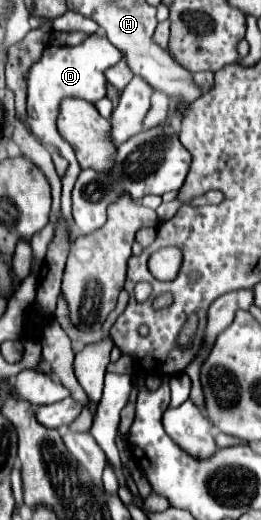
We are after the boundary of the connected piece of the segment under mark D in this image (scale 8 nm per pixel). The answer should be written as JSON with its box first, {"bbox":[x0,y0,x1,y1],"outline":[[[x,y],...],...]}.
{"bbox":[27,33,121,242],"outline":[[[101,33],[89,37],[85,43],[77,45],[77,47],[47,47],[41,61],[35,63],[29,71],[29,91],[27,91],[27,127],[29,131],[47,147],[55,149],[63,159],[67,159],[69,167],[66,174],[61,178],[61,212],[67,221],[71,242],[74,242],[75,234],[74,221],[71,212],[71,191],[75,181],[81,171],[76,160],[75,152],[71,149],[71,145],[63,139],[63,135],[57,129],[57,115],[59,115],[59,107],[61,101],[67,97],[75,97],[75,99],[83,99],[87,103],[97,103],[99,99],[105,97],[105,77],[103,71],[113,67],[115,63],[119,63],[121,59],[121,51],[117,51],[117,47],[113,47],[109,43],[109,39]]]}

